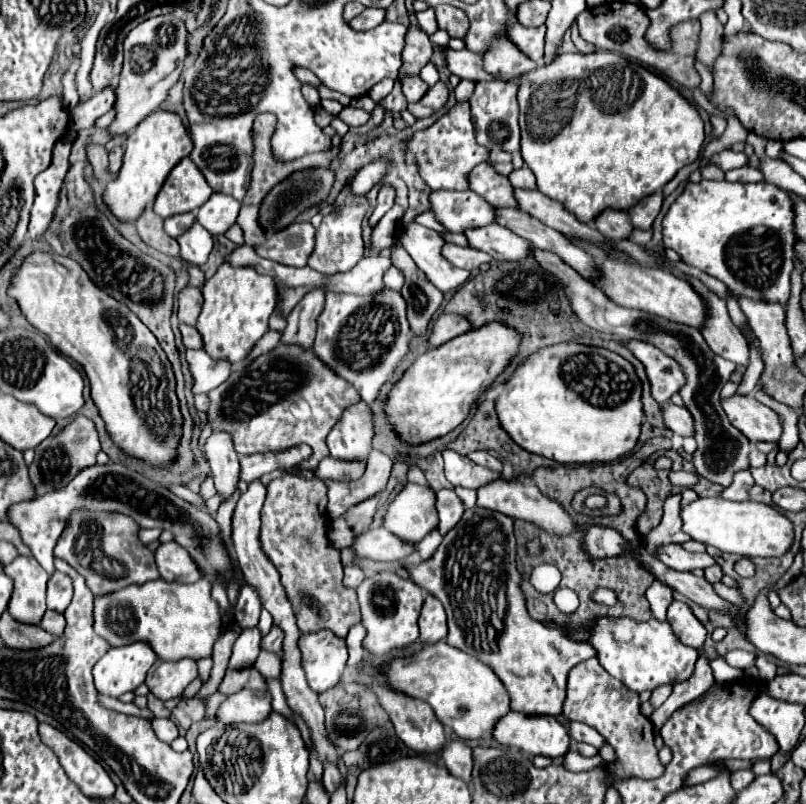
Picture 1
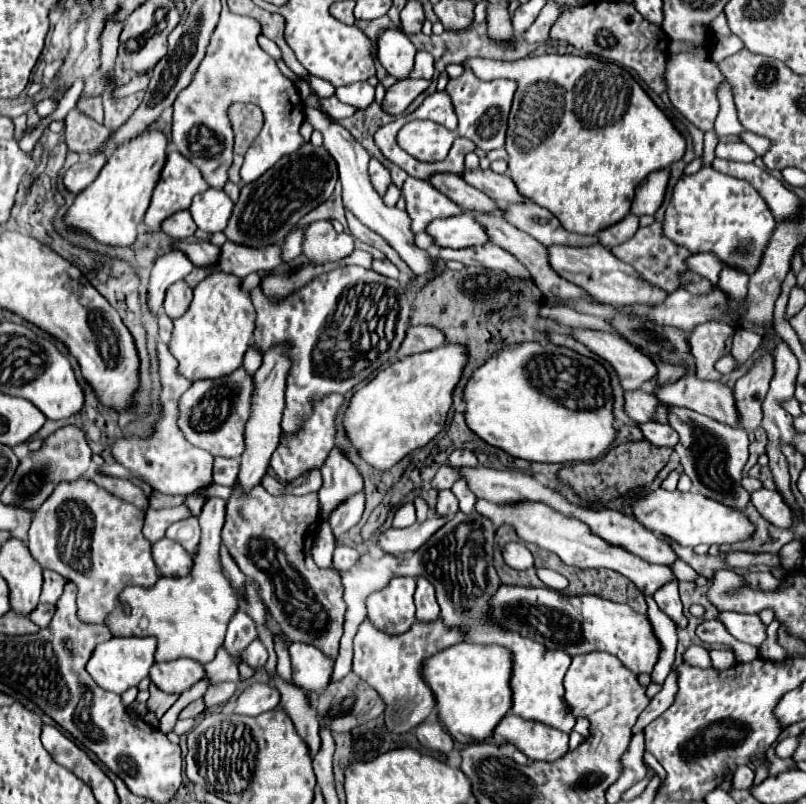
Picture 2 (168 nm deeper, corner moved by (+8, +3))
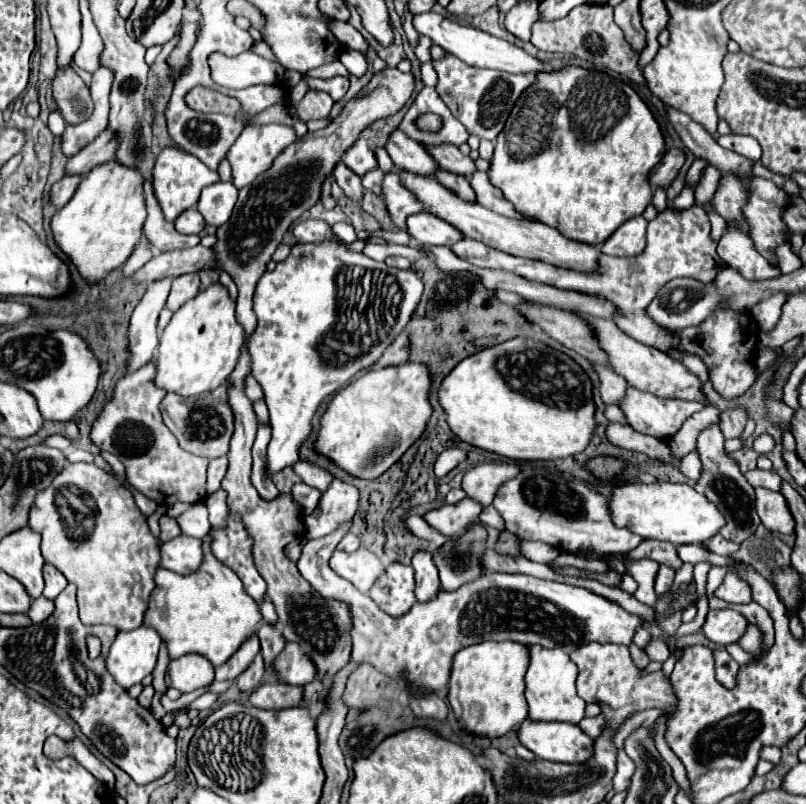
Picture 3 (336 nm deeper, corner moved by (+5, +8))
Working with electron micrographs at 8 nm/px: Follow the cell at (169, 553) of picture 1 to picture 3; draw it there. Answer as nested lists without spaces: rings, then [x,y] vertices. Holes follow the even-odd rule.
[[[179,535],[161,545],[161,567],[179,575],[189,575],[201,565],[201,541]]]

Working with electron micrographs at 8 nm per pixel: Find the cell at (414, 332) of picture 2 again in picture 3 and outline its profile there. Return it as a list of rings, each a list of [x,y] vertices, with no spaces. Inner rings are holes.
[[[401,333],[389,347],[387,351],[383,353],[383,357],[375,363],[375,367],[385,367],[385,365],[401,365],[401,363],[407,363],[411,359],[409,355],[409,333]]]

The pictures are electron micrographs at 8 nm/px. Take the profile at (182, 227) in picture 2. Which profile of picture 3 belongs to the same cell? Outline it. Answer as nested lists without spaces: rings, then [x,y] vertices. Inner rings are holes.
[[[191,207],[177,217],[175,227],[179,233],[201,233],[201,229],[205,227],[205,219],[199,215],[195,207]]]

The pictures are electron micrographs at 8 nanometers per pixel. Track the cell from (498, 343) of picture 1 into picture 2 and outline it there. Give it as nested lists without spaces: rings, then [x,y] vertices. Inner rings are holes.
[[[446,344],[438,350],[396,360],[356,390],[344,412],[342,426],[360,458],[376,470],[388,470],[412,450],[426,446],[444,428],[452,390],[464,364],[466,350],[458,344]]]

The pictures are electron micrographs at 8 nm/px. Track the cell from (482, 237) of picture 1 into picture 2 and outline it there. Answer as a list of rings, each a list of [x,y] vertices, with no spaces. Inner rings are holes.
[[[470,214],[432,220],[424,232],[434,240],[434,246],[438,248],[466,248],[488,242],[486,232],[482,232],[482,226],[474,224]]]

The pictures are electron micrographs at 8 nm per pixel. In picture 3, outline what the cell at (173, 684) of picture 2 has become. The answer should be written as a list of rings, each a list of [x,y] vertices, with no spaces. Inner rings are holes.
[[[195,653],[173,659],[167,667],[167,673],[169,673],[169,685],[179,689],[181,693],[189,693],[193,689],[205,687],[215,677],[213,665],[205,657]]]

